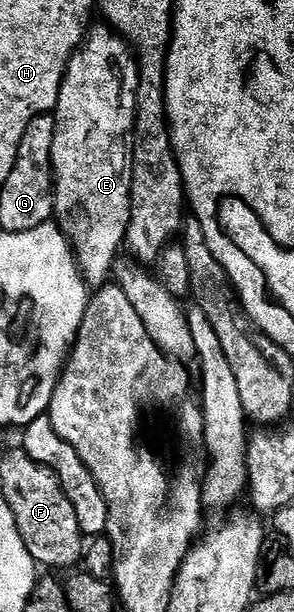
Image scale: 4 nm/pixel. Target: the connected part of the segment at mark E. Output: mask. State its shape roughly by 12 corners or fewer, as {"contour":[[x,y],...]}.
{"contour":[[87,31],[54,111],[54,221],[89,287],[132,219],[140,68]]}

